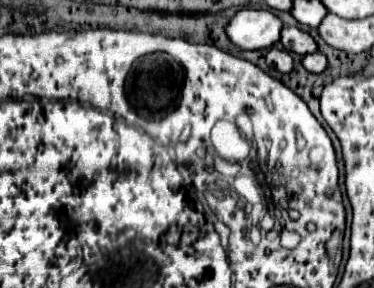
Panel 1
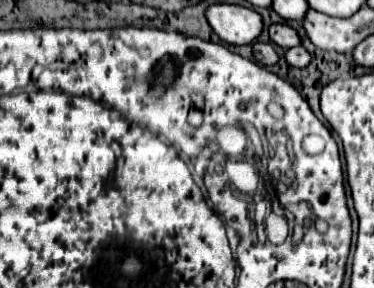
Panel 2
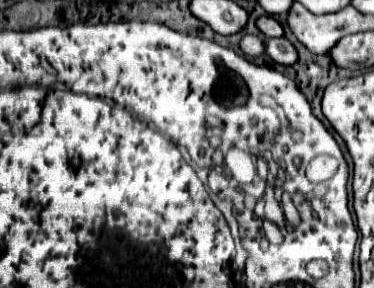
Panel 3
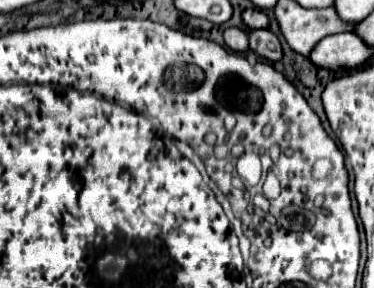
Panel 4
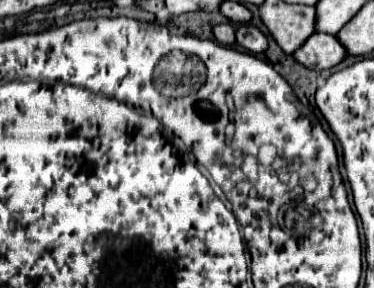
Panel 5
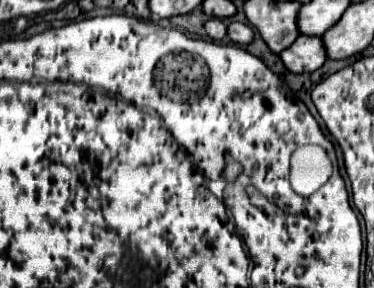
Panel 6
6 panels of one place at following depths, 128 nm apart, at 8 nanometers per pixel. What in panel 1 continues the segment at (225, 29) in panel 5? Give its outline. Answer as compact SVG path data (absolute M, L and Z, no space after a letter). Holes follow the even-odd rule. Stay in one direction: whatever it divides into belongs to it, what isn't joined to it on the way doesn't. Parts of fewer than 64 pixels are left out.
M270 48L266 52L266 64L276 68L278 72L290 72L292 70L292 58L286 50L278 50L278 48Z

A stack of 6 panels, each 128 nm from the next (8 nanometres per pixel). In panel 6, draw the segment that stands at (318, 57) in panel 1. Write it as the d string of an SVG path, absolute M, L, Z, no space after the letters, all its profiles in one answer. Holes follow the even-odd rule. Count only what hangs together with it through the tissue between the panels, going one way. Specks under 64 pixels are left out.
M232 22L232 24L228 24L226 38L240 44L240 46L244 46L252 40L252 28L248 28L246 24L240 24L240 22Z

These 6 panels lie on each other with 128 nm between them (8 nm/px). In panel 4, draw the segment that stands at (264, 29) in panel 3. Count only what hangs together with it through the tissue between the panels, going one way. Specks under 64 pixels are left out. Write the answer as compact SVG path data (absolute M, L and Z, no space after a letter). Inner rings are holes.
M246 8L242 12L242 22L248 28L266 28L268 26L268 16L264 12L260 12L258 8Z

